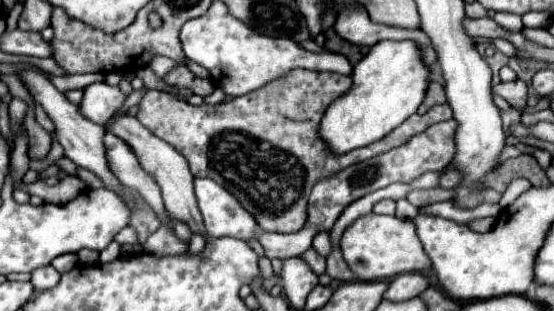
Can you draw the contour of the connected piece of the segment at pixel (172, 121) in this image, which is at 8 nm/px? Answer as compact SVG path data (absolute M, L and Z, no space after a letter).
M298 68L254 92L220 104L192 106L166 92L150 90L138 104L138 120L152 134L174 146L188 160L196 178L208 176L236 194L242 206L256 216L262 230L296 232L306 222L308 196L320 178L402 146L428 126L452 118L452 108L448 104L440 104L424 116L410 116L384 136L384 140L354 152L330 154L322 138L318 138L318 122L322 120L326 106L340 98L350 86L350 76Z

